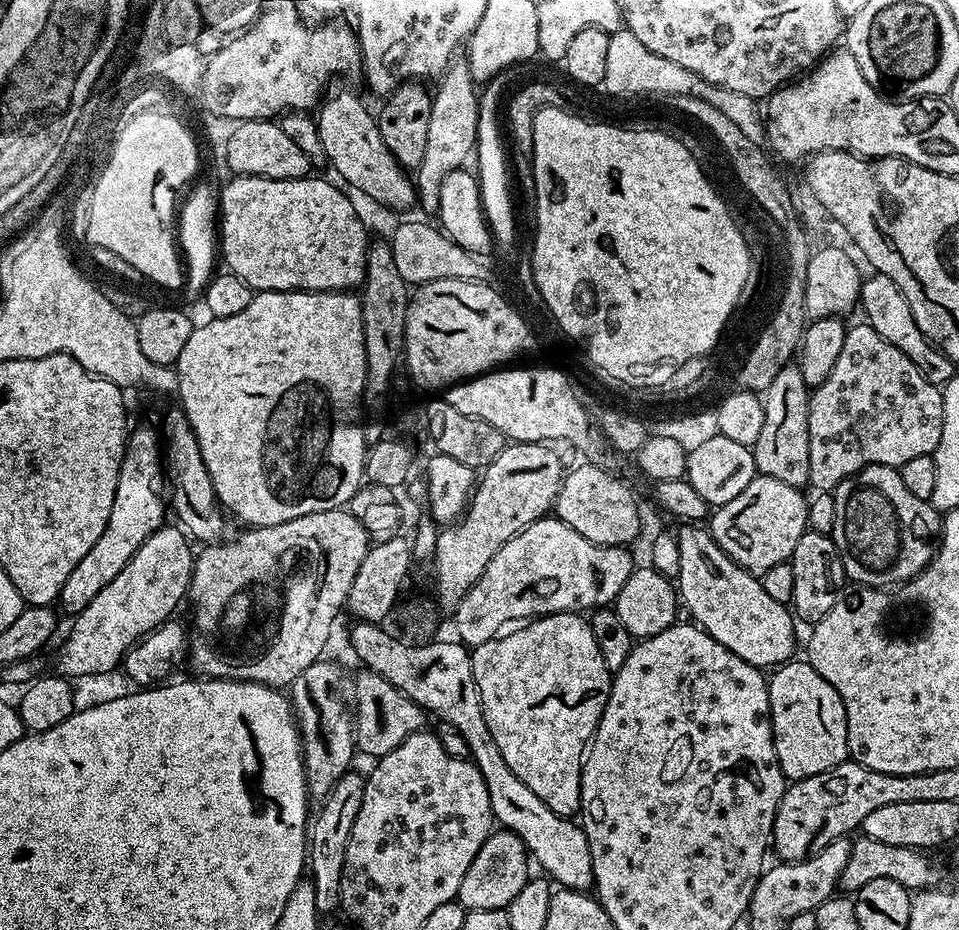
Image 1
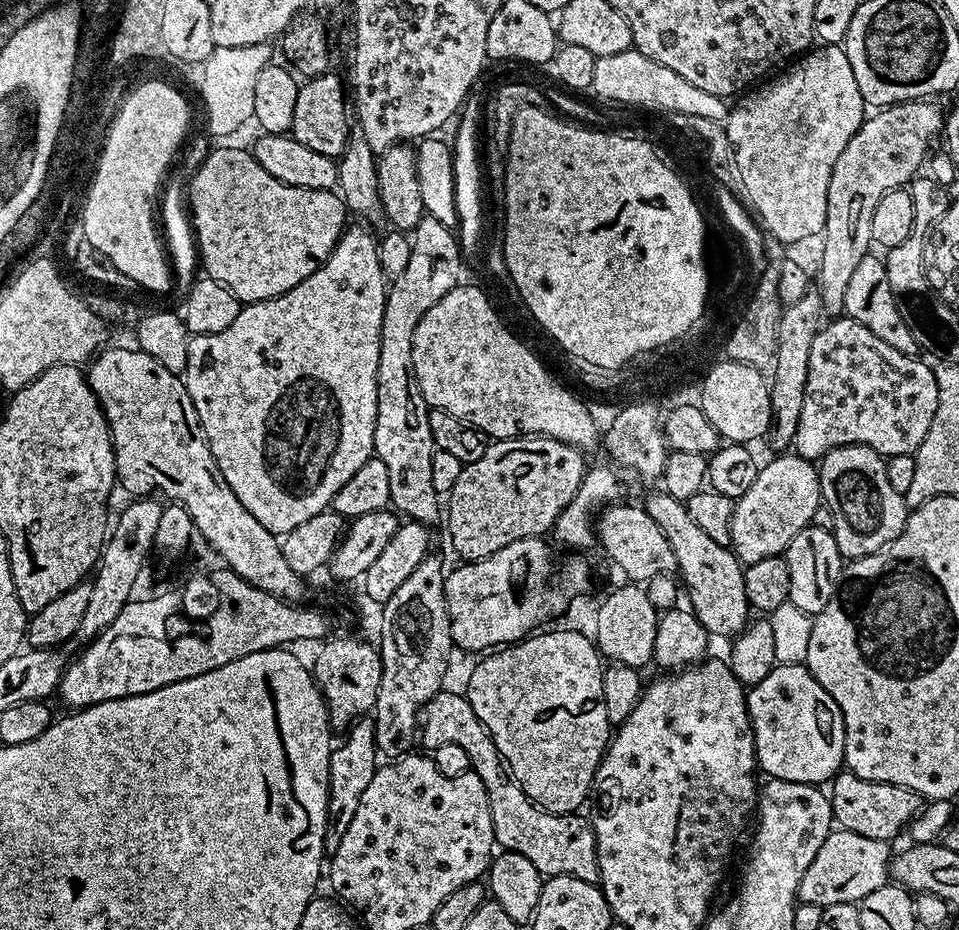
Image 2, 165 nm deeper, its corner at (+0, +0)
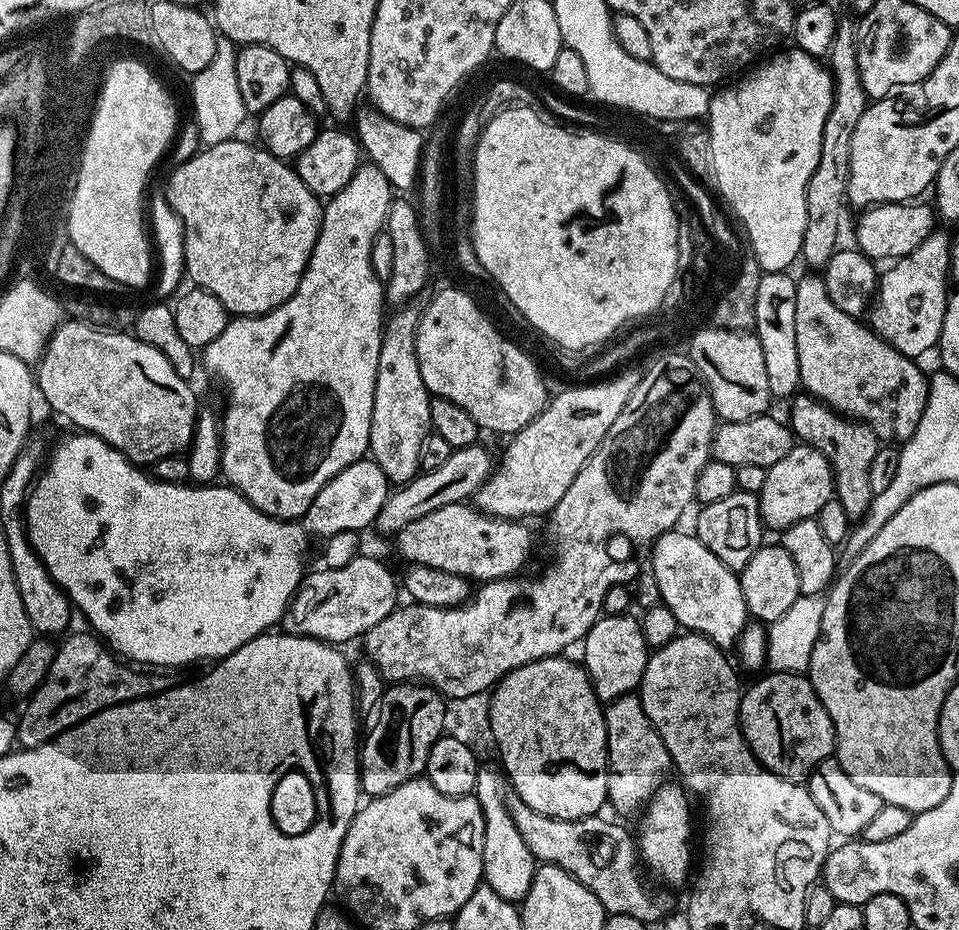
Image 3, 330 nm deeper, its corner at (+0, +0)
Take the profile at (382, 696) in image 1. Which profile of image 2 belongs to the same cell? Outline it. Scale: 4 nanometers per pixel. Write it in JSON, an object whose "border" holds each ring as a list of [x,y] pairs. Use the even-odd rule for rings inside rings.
{"border":[[[441,690],[430,703],[424,705],[418,725],[419,747],[431,750],[454,742],[454,746],[462,746],[462,750],[466,750],[472,763],[471,771],[476,772],[478,778],[482,778],[482,786],[486,786],[494,841],[503,851],[522,854],[522,858],[528,859],[545,878],[573,876],[582,878],[582,882],[599,885],[598,850],[591,823],[585,817],[583,820],[580,814],[548,812],[533,804],[500,759],[494,738],[486,726],[482,726],[478,714],[474,714],[474,706],[470,706],[467,695],[460,693],[459,696],[448,691]]]}

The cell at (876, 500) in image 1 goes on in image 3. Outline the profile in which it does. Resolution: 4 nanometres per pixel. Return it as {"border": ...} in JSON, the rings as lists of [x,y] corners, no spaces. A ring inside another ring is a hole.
{"border":[[[807,394],[791,397],[792,435],[799,443],[808,444],[818,454],[822,454],[832,467],[832,486],[835,499],[842,502],[846,514],[852,521],[857,521],[866,514],[873,493],[870,490],[870,462],[874,462],[874,454],[882,446],[870,426],[849,420],[846,416],[827,408],[821,400]]]}

